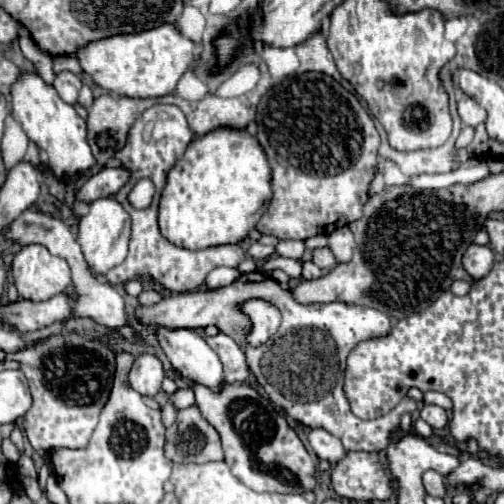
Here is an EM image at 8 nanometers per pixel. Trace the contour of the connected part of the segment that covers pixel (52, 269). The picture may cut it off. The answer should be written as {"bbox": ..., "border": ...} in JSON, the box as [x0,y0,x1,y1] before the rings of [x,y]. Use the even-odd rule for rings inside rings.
{"bbox":[12,245,70,301],"border":[[[26,245],[12,261],[12,277],[22,299],[46,301],[70,285],[70,267],[44,245]]]}

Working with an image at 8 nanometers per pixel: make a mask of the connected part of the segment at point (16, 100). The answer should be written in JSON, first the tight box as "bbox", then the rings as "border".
{"bbox":[10,71,94,181],"border":[[[22,71],[18,81],[12,85],[10,95],[12,115],[22,125],[28,139],[48,153],[48,165],[52,167],[56,177],[66,175],[66,181],[70,181],[78,177],[80,171],[90,169],[94,165],[90,145],[86,143],[86,121],[76,113],[72,105],[60,99],[54,85],[44,83],[44,79],[36,71]]]}

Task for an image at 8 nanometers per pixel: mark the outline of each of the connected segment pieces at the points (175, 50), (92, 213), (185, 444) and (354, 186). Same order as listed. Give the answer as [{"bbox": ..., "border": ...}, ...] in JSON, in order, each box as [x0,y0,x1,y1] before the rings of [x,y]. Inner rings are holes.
[{"bbox":[76,25,192,97],"border":[[[160,25],[140,33],[112,35],[90,41],[76,53],[86,75],[106,91],[126,97],[162,97],[174,91],[178,79],[192,67],[192,41],[184,39],[174,25]]]},{"bbox":[76,197,130,275],"border":[[[104,197],[104,199],[90,203],[90,211],[84,217],[80,217],[76,241],[82,249],[82,255],[84,255],[84,261],[88,263],[88,269],[92,273],[104,275],[104,273],[108,273],[108,269],[120,265],[126,259],[128,237],[130,237],[128,213],[122,209],[122,205],[118,205],[118,201],[114,201],[112,197]]]},{"bbox":[166,405,224,463],"border":[[[196,405],[180,411],[176,423],[166,429],[166,457],[176,463],[224,459],[218,431],[202,417]]]},{"bbox":[256,73,380,241],"border":[[[304,73],[288,77],[260,99],[256,123],[256,137],[264,147],[274,173],[274,197],[256,225],[262,235],[304,241],[318,233],[328,235],[334,229],[350,225],[352,221],[362,217],[362,207],[368,201],[368,187],[376,173],[380,137],[374,121],[350,91],[346,91],[338,81],[324,73]]]}]

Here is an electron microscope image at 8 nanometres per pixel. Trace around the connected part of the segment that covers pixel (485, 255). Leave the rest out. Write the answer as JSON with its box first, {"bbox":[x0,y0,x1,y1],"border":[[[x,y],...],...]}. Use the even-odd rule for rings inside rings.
{"bbox":[462,243,494,281],"border":[[[472,243],[466,249],[464,257],[462,257],[462,265],[468,271],[468,275],[474,281],[478,281],[478,279],[482,279],[482,277],[486,277],[490,273],[490,269],[494,265],[494,251],[490,247],[486,247],[486,245]]]}

